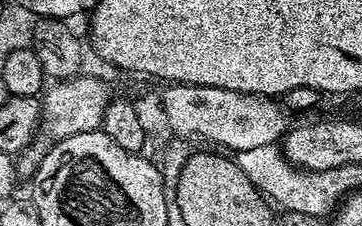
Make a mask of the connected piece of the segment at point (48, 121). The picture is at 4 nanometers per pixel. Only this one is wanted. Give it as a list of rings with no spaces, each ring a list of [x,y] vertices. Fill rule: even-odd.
[[[78,74],[71,79],[52,83],[42,93],[39,131],[36,132],[35,139],[17,156],[17,172],[20,177],[30,178],[34,176],[35,169],[38,168],[43,160],[43,155],[49,151],[52,144],[61,142],[73,134],[96,131],[102,125],[103,115],[107,104],[113,99],[113,93],[107,89],[105,81],[98,80],[95,76],[85,75]]]

